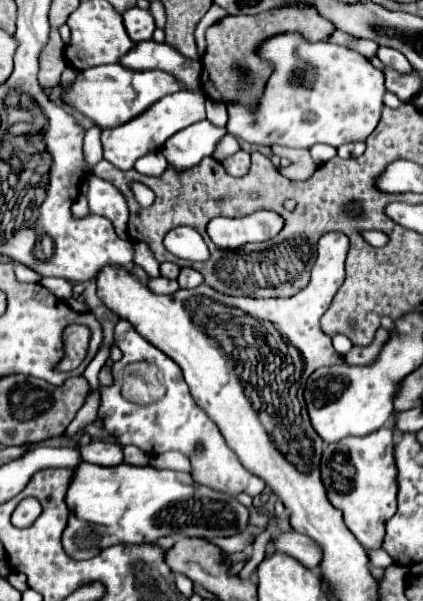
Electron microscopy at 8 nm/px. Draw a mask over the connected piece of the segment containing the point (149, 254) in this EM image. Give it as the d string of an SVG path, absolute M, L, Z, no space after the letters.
M133 243L133 249L135 249L135 255L133 255L133 263L141 269L145 269L149 273L149 277L157 277L159 275L159 263L153 255L153 251L149 251L149 245L145 243Z

